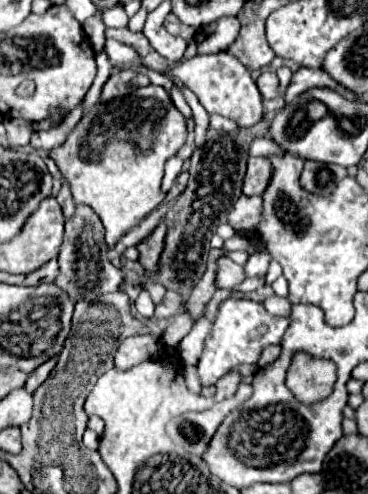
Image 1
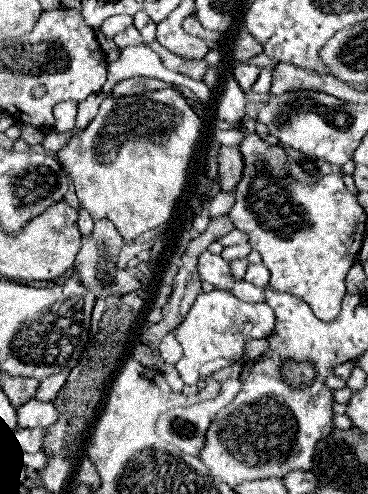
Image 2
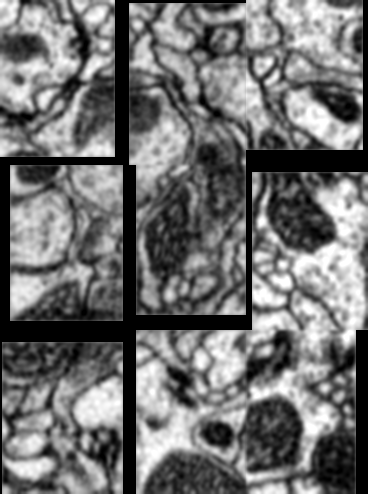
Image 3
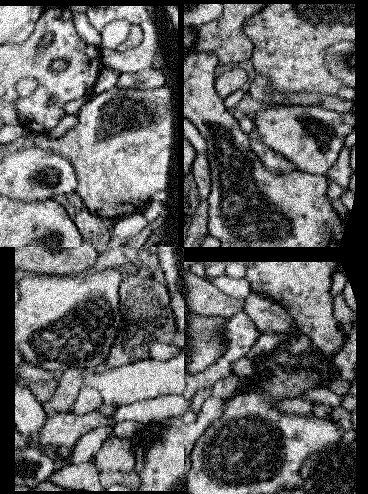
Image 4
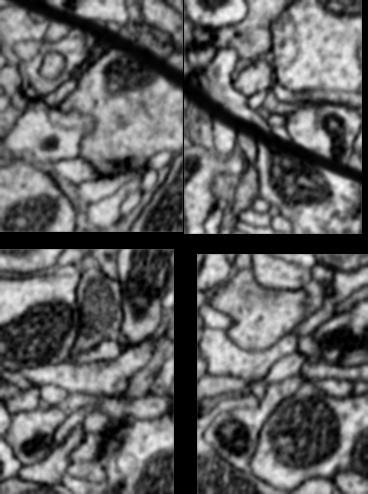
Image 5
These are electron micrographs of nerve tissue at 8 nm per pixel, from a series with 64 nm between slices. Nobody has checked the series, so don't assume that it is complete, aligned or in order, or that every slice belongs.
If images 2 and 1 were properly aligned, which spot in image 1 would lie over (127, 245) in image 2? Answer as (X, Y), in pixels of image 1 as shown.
(108, 239)

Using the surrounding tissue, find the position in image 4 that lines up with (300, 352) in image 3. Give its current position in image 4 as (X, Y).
(280, 367)

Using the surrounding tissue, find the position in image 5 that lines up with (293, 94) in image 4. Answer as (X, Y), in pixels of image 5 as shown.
(313, 90)

